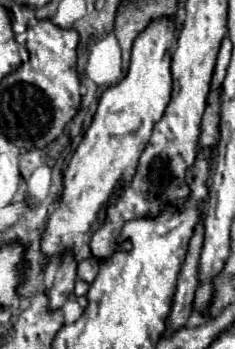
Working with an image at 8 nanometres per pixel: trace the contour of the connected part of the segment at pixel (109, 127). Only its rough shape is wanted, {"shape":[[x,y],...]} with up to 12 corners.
{"shape":[[176,16],[134,40],[64,172],[42,252],[88,242],[172,94]]}

